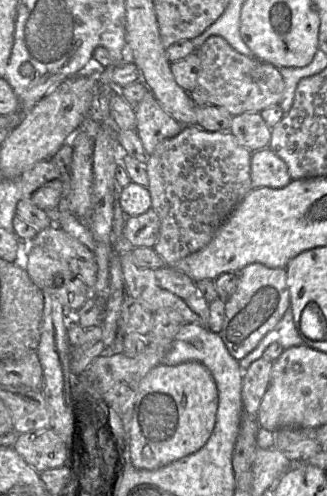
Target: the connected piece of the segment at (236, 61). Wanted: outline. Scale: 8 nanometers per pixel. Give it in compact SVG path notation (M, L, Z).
M220 36L209 37L195 53L200 59L200 70L196 86L189 94L196 105L223 107L236 116L246 112L260 113L280 104L285 84L277 67L240 54Z

